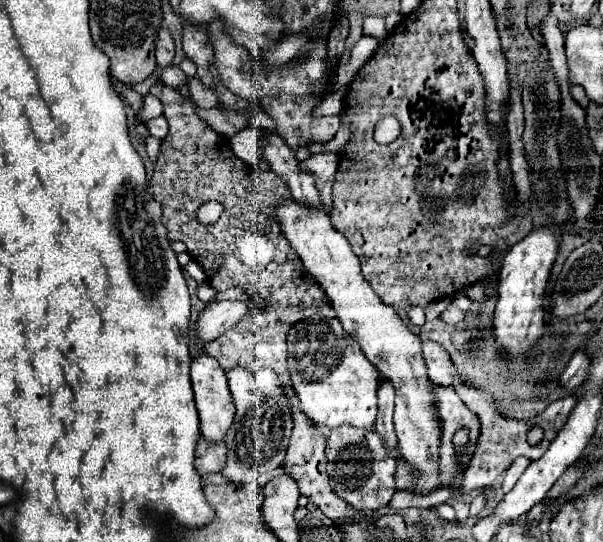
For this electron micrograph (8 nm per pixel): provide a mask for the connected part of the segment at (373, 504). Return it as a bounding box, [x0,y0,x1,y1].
[325,426,395,510]

